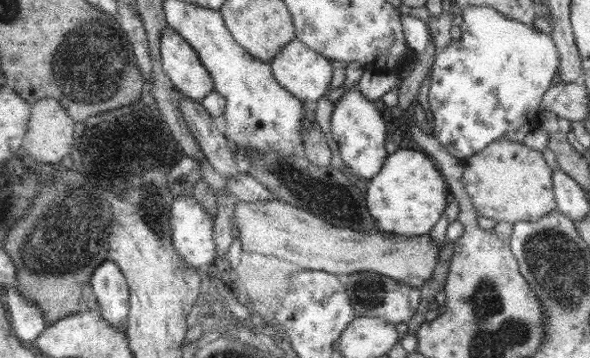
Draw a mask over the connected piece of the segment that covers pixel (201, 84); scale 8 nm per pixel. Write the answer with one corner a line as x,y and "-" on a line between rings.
167,25
164,28
161,39
161,61
164,71
170,76
177,91
184,95
202,102
203,99
215,90
215,80
208,71
208,68
199,59
199,53
192,48
187,39
180,35
174,27

